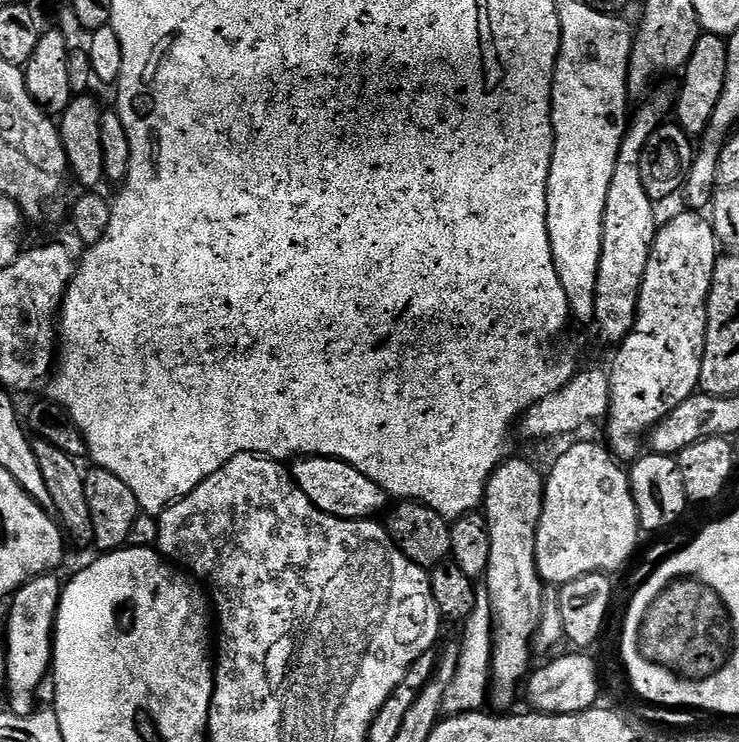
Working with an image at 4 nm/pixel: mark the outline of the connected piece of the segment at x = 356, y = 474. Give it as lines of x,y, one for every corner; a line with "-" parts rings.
306,456
297,459
290,468
292,481
322,510
331,516
337,516
343,520
367,520
376,518
389,507
390,497
387,492
378,486
366,474
362,474
354,466
350,466
341,460
335,460
329,456

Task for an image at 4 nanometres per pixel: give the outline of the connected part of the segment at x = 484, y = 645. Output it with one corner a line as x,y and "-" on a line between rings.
487,587
476,589
474,610
470,610
467,620
463,621
464,633
460,636
458,647
460,657
454,670
454,678
450,678
450,686
446,686
446,694
442,694
442,713
445,717
465,716
468,712
478,712
490,700
492,687
492,595

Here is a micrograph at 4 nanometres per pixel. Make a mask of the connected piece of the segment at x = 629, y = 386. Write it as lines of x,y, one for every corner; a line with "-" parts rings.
696,210
683,211
657,227
654,246
650,250
650,262
646,262
634,330
615,349
616,357
613,358
612,368
608,372
610,406
606,417
606,444
612,455
621,462
635,461
642,452
640,444
642,448
642,441
651,433
652,427
674,410
678,410
678,406
682,406
682,402
686,402
686,398
693,396
700,387
700,371
708,329
708,292
712,289
718,245
711,219
707,215

